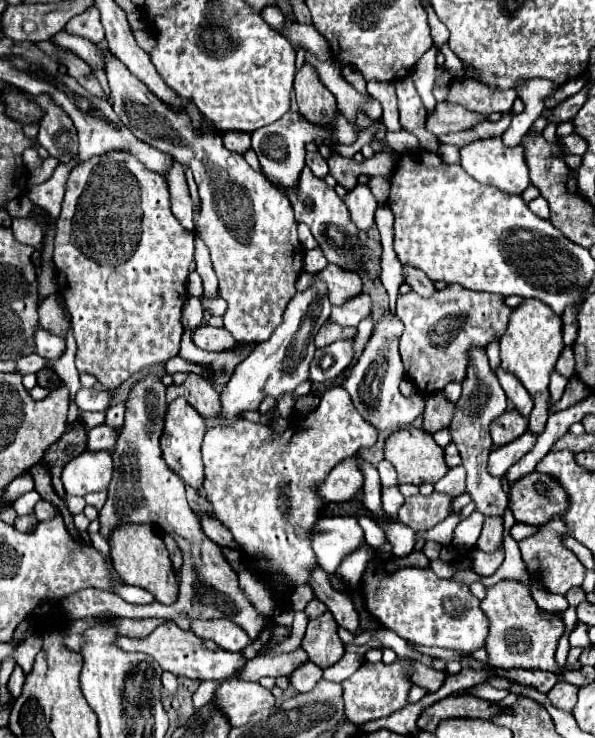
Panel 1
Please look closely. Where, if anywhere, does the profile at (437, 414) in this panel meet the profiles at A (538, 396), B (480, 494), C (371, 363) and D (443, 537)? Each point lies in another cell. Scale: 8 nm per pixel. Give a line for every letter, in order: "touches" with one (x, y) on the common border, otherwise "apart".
A: apart
B: touches (452, 416)
C: touches (424, 405)
D: apart

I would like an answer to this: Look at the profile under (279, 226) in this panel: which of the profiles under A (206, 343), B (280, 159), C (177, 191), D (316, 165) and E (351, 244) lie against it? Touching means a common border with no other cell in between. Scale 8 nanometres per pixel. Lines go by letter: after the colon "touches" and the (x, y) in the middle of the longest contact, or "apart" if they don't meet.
A: touches (230, 333)
B: touches (269, 180)
C: touches (194, 220)
D: apart
E: touches (290, 204)

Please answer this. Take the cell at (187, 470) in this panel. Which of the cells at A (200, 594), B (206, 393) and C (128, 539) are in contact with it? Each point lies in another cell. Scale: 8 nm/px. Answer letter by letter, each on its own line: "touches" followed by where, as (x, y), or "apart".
A: touches (161, 450)
B: touches (188, 403)
C: apart

